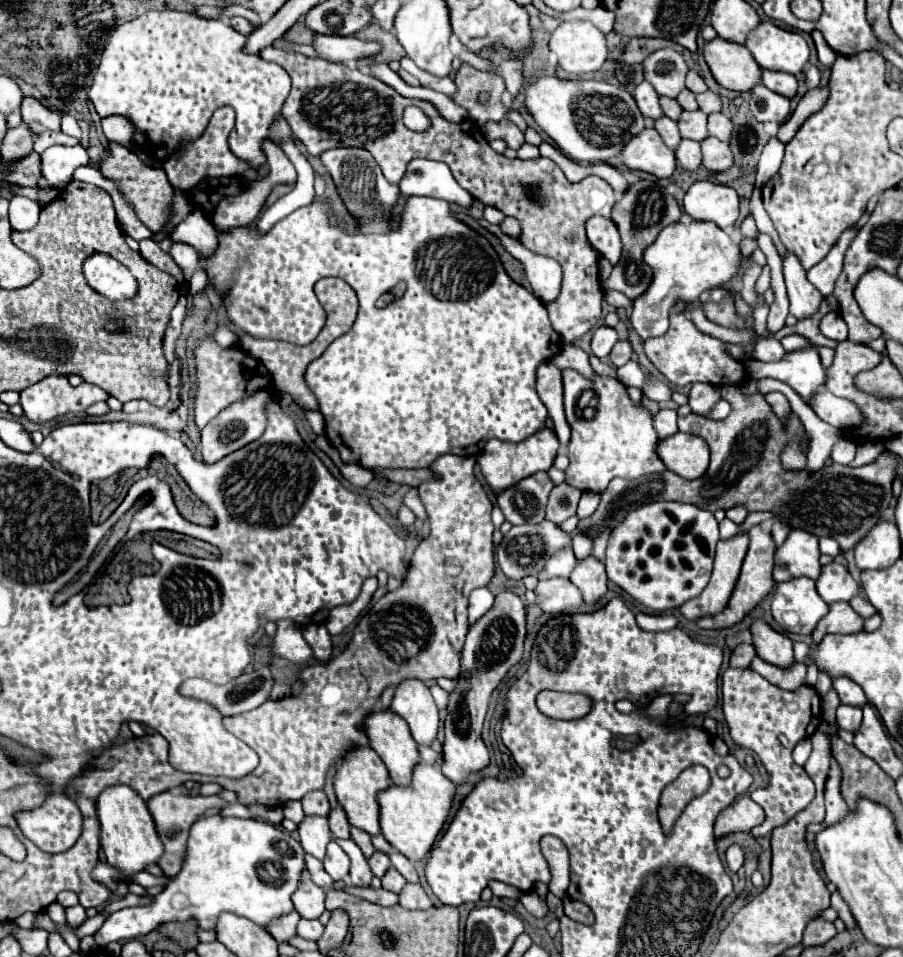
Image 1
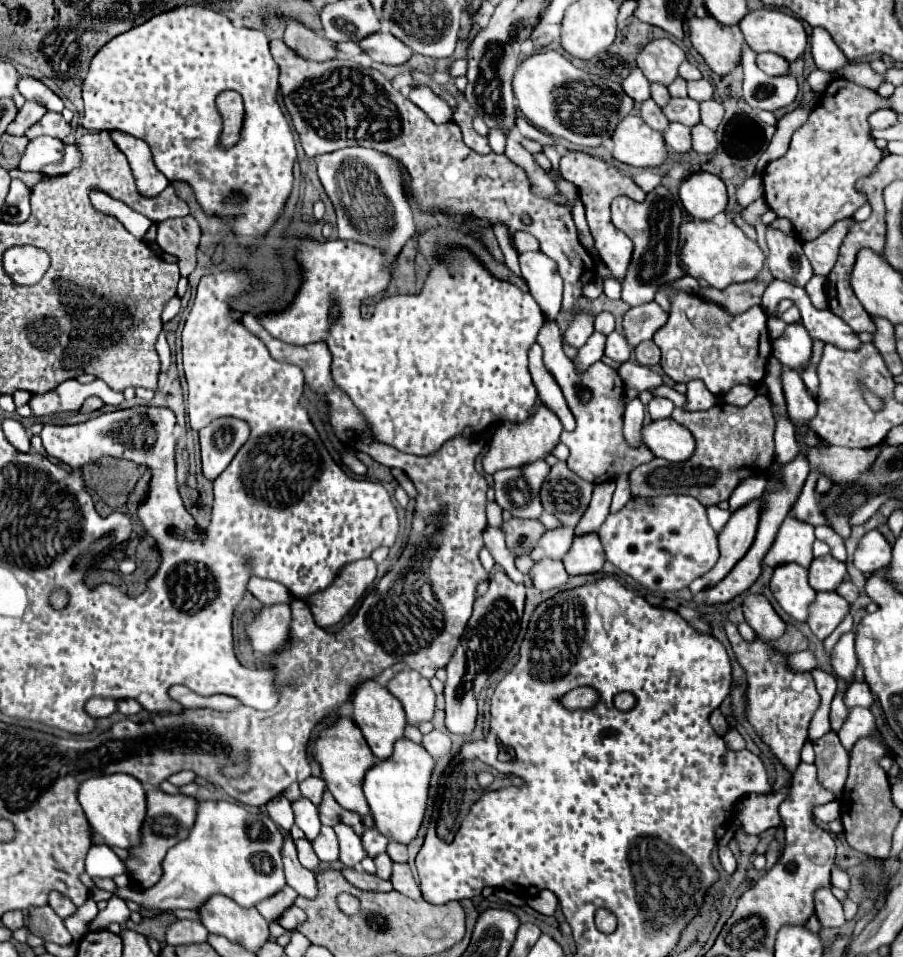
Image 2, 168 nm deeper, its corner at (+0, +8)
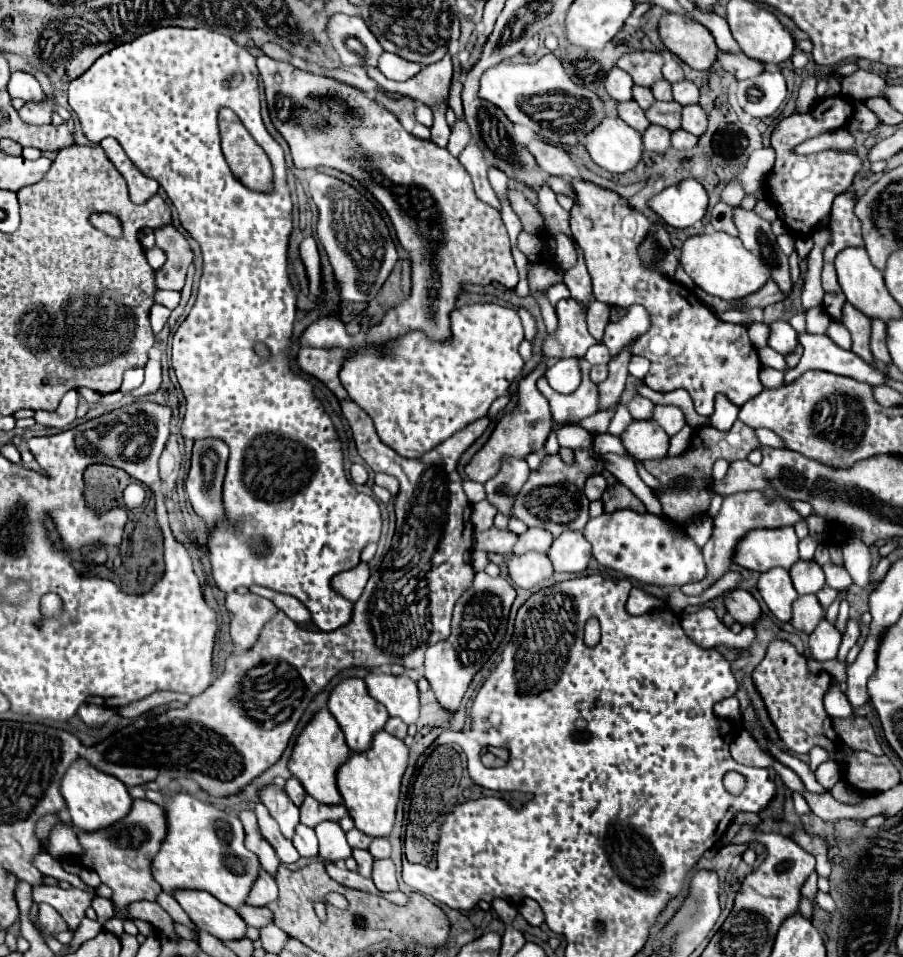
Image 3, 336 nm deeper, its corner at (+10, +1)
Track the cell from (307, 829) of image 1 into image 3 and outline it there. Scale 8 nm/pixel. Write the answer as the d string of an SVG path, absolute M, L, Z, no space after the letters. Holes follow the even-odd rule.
M275 785L265 787L261 791L261 801L267 805L271 817L279 823L281 833L287 839L293 839L295 829L299 825L299 807L295 807L293 801L287 797L287 793Z

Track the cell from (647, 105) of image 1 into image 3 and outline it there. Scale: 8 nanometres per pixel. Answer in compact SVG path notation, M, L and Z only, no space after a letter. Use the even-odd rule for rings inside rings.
M613 67L607 75L605 81L607 93L615 103L625 103L625 101L633 101L633 79L631 75L627 75L625 71L621 71L619 67Z

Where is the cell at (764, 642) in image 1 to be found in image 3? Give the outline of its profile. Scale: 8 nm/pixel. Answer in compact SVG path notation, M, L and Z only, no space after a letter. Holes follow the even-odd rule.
M743 589L731 591L727 595L727 599L725 599L725 607L731 613L731 617L737 623L741 623L743 627L747 627L747 625L753 627L761 619L759 603L757 603L757 599L749 591L743 591Z

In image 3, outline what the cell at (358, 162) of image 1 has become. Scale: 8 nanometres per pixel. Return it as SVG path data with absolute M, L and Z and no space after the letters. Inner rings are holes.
M321 171L311 173L309 191L319 209L317 237L327 251L337 279L341 281L341 297L345 301L371 301L399 259L383 215L375 203L353 185Z

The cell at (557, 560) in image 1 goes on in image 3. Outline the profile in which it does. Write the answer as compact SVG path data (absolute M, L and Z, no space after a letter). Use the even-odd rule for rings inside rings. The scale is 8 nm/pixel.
M527 529L527 533L523 533L513 549L515 555L523 555L527 551L539 551L539 553L547 553L549 547L553 543L553 535L547 533L545 529Z

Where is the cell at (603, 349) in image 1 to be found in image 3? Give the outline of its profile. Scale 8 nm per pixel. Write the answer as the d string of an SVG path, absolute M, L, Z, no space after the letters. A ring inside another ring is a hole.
M559 359L555 365L549 367L545 373L549 377L549 385L559 391L559 393L571 393L579 387L581 383L581 369L579 369L579 359Z

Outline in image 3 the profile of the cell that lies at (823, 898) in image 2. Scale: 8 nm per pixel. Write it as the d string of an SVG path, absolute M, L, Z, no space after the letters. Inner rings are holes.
M813 873L807 881L805 881L805 885L803 885L803 889L801 889L801 895L805 897L805 899L809 899L813 905L817 905L817 873Z

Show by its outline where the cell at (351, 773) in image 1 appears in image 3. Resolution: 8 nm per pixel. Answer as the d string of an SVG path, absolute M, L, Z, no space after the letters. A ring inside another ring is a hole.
M321 709L311 721L309 725L301 731L301 735L295 741L293 747L293 755L289 759L289 771L293 773L293 777L297 777L301 781L301 785L305 787L305 791L315 797L319 803L327 803L327 805L339 805L341 793L337 789L337 771L339 767L351 757L351 749L345 743L345 735L339 727L339 723L335 721L335 717L327 711Z

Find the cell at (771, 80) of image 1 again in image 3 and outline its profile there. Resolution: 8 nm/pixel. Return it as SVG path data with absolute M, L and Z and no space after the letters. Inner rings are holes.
M719 51L719 61L723 63L723 69L731 75L735 75L737 81L741 79L749 79L749 77L757 77L765 71L765 65L759 61L749 59L747 55L739 53L739 55L731 55L731 53L721 53Z

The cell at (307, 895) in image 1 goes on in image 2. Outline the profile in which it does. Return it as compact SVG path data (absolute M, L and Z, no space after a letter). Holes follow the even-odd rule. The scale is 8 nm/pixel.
M285 834L285 842L281 848L281 858L283 858L283 870L285 870L285 878L287 884L305 898L315 898L317 896L317 882L315 882L315 874L311 870L307 870L305 866L299 864L297 860L297 850L293 844L293 838L289 834Z

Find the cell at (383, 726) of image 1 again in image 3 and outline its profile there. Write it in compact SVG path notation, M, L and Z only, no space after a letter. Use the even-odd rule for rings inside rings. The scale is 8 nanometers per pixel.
M349 677L349 679L341 681L341 683L333 689L333 693L331 693L331 697L329 697L329 711L335 715L337 723L341 725L341 729L343 729L343 733L345 733L347 745L349 745L355 753L365 753L365 751L371 747L373 737L375 737L379 731L383 731L383 727L385 727L385 723L387 723L387 719L389 719L387 709L385 709L379 701L375 701L373 697L369 697L369 691L367 691L365 681L359 679L359 677Z

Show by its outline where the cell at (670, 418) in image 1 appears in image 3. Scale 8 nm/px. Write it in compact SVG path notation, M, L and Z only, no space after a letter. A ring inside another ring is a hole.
M637 395L635 399L629 401L627 407L629 407L629 411L631 411L631 415L635 419L651 419L653 409L655 409L655 403L649 401L649 399L645 399L645 397L641 397L641 395Z

